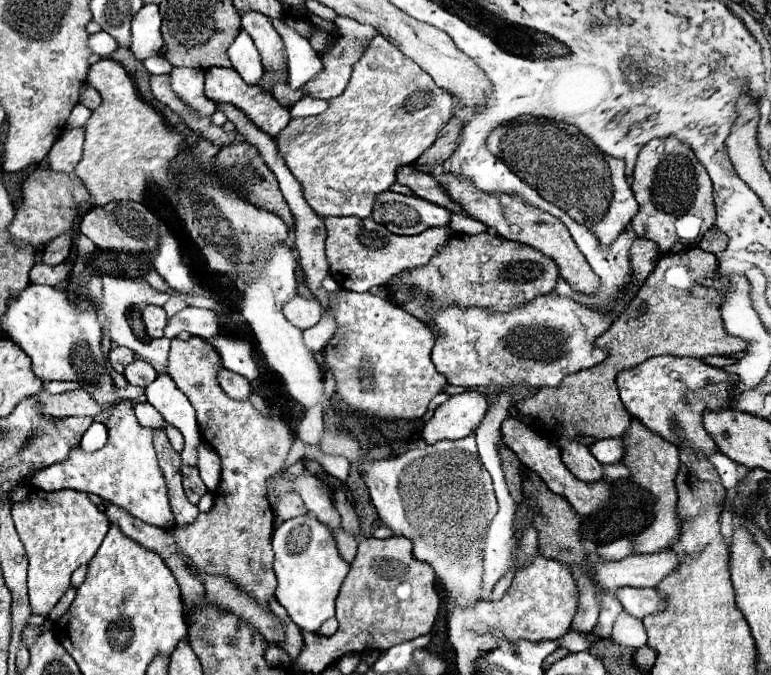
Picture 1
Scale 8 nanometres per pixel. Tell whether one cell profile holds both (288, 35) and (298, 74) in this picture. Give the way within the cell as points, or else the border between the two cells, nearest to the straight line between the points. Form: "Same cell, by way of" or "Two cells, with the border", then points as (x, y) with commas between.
Same cell, by way of (300, 55)

